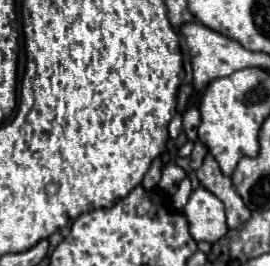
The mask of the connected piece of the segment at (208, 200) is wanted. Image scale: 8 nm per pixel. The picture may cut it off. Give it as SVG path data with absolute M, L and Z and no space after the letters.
M204 187L192 191L184 213L190 225L190 235L196 241L216 243L220 237L224 237L224 233L228 233L224 203Z

